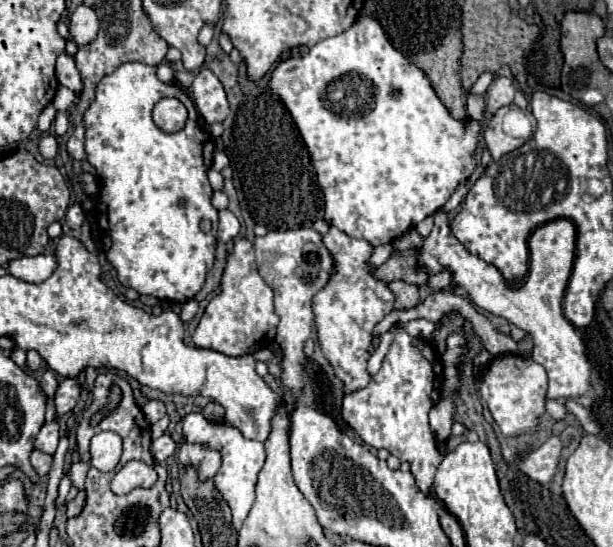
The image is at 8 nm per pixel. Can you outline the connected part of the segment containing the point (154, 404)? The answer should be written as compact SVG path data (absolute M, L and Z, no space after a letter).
M150 399L142 407L142 413L144 413L144 417L146 417L148 423L156 423L158 419L162 419L166 415L166 405L160 399Z

